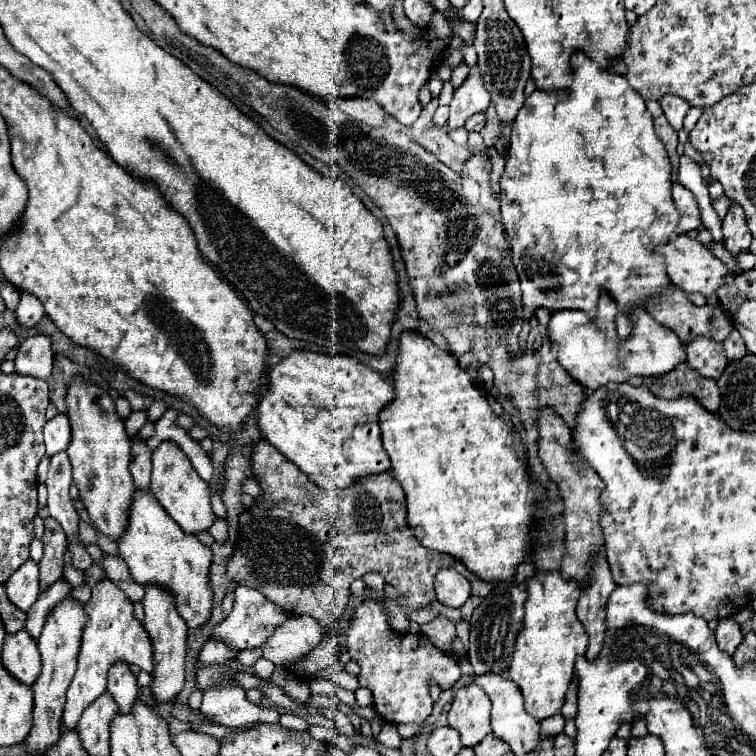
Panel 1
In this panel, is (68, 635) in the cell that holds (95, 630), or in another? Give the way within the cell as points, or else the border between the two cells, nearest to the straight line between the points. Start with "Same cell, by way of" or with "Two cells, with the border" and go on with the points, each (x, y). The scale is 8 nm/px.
Two cells, with the border (62, 715), (66, 702), (66, 693), (77, 669), (77, 658), (81, 647), (85, 622), (89, 621), (89, 617), (85, 614), (85, 605)

